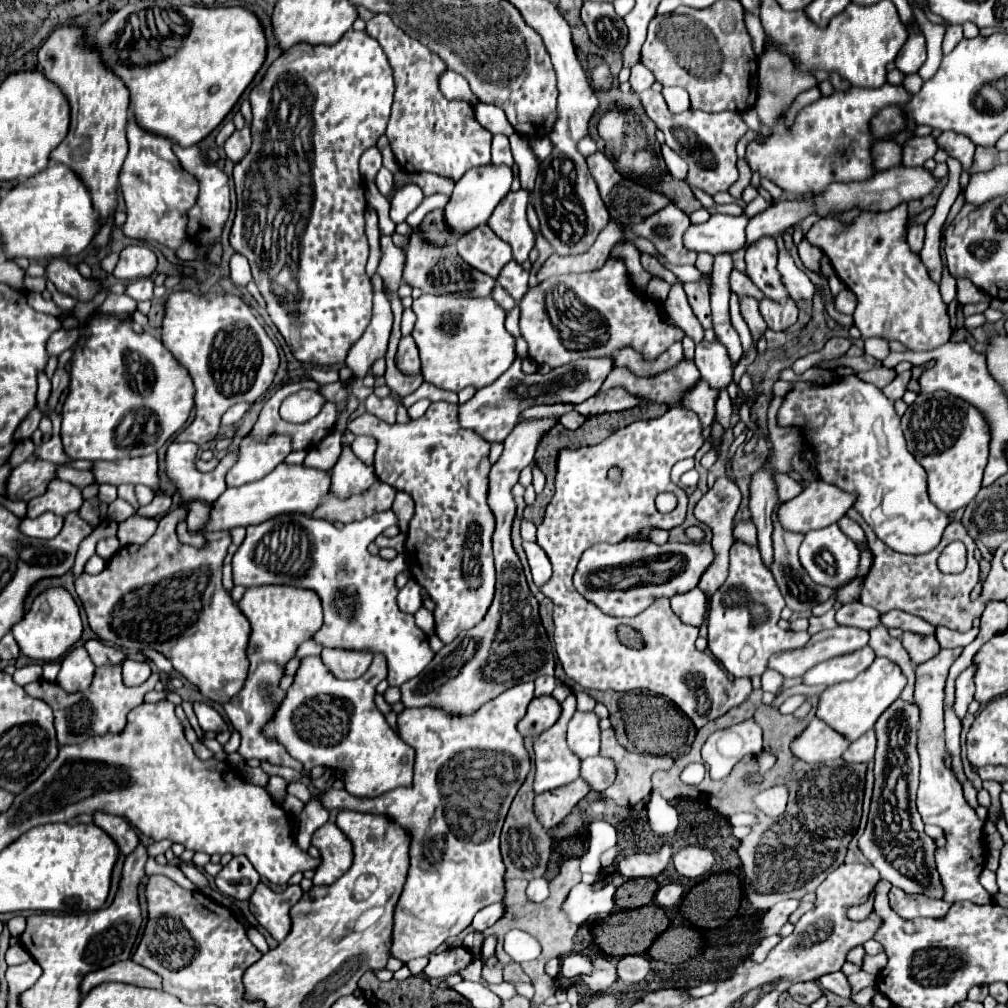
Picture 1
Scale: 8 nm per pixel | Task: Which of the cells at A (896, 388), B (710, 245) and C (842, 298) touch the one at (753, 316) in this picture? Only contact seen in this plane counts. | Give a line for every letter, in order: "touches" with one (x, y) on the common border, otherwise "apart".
A: apart
B: apart
C: apart

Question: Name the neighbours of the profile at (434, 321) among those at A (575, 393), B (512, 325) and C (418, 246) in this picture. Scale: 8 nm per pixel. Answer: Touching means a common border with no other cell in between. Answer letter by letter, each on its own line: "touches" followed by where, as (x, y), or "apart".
A: touches (499, 377)
B: touches (507, 329)
C: touches (456, 294)

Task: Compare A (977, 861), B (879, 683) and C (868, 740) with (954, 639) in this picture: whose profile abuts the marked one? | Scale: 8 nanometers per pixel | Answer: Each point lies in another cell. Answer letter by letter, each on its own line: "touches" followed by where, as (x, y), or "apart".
A: touches (951, 647)
B: apart
C: apart

